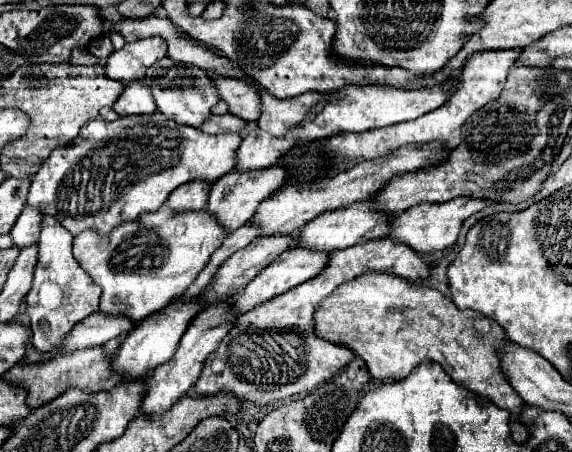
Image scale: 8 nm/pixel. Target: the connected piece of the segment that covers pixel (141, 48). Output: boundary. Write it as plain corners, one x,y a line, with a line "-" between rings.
152,37
152,39
132,41
132,43
126,43
122,49
112,51
112,55
108,55
104,63
106,67
104,75
108,75
108,79
128,83
144,77
146,69
164,57
166,57
166,51
164,51
162,39

